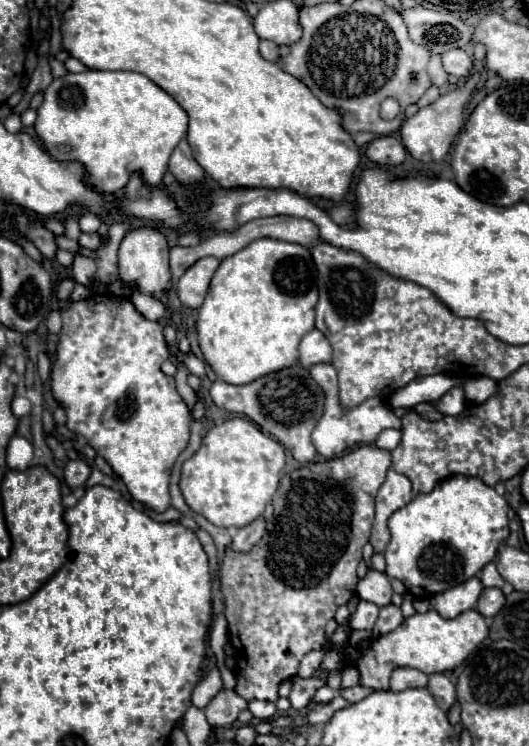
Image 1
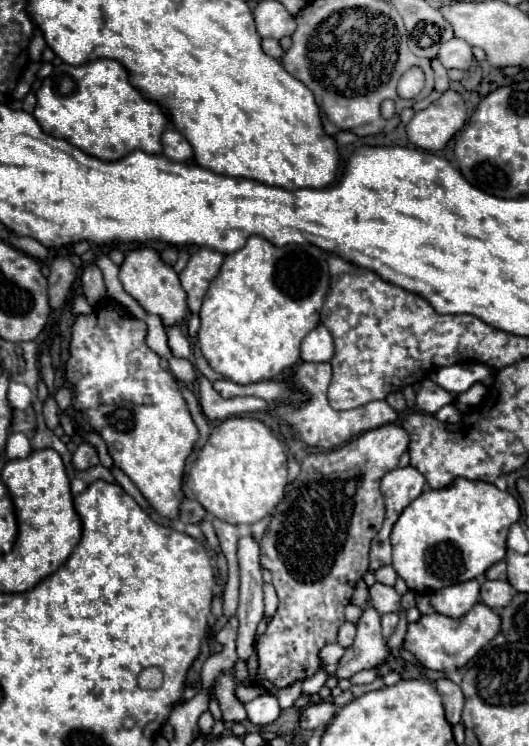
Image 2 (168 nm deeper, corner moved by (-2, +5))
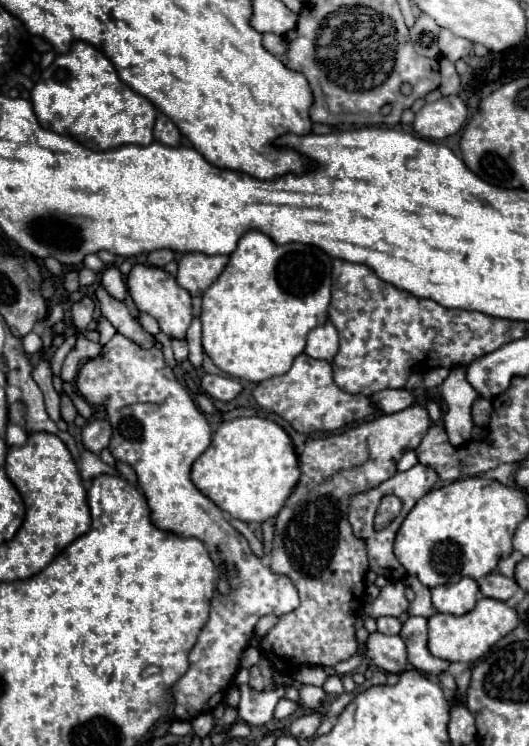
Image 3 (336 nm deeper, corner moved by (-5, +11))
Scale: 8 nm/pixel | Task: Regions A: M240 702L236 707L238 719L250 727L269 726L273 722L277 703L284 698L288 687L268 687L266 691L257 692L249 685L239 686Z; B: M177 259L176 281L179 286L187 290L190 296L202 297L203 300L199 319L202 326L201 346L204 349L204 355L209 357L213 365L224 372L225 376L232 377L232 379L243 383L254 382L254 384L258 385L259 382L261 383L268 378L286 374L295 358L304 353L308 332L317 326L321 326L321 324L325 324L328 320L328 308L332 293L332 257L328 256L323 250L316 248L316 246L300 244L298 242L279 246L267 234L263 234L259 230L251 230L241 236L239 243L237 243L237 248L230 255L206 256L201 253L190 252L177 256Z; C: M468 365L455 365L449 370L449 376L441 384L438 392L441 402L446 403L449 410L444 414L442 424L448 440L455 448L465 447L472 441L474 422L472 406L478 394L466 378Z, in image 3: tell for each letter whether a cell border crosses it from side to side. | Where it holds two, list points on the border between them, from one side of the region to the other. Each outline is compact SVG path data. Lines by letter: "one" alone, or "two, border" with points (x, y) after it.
A: one
B: two, border (228, 255), (223, 269), (202, 296)
C: one

